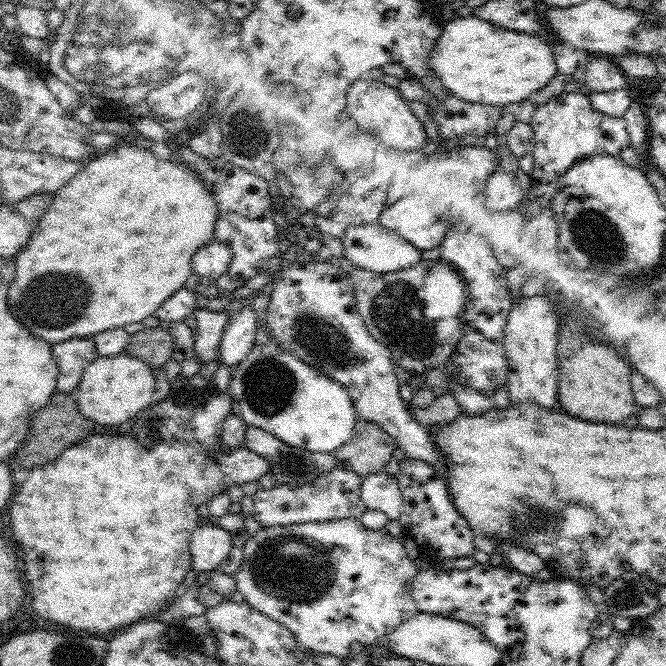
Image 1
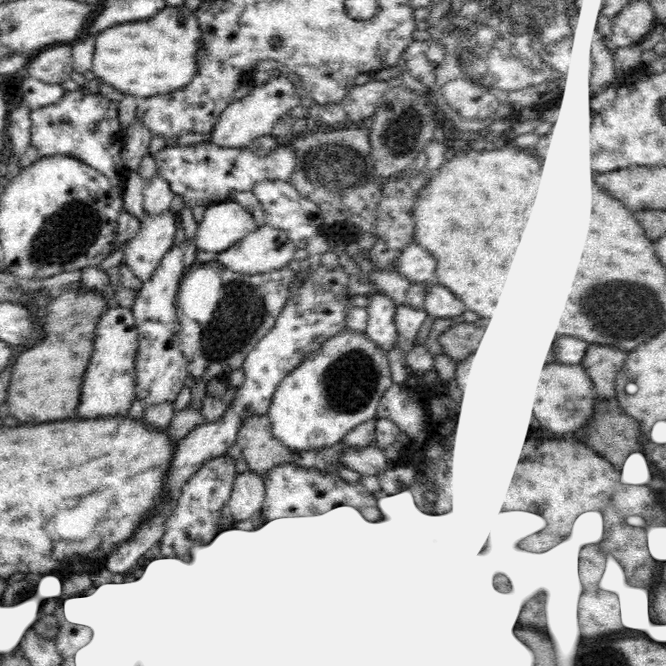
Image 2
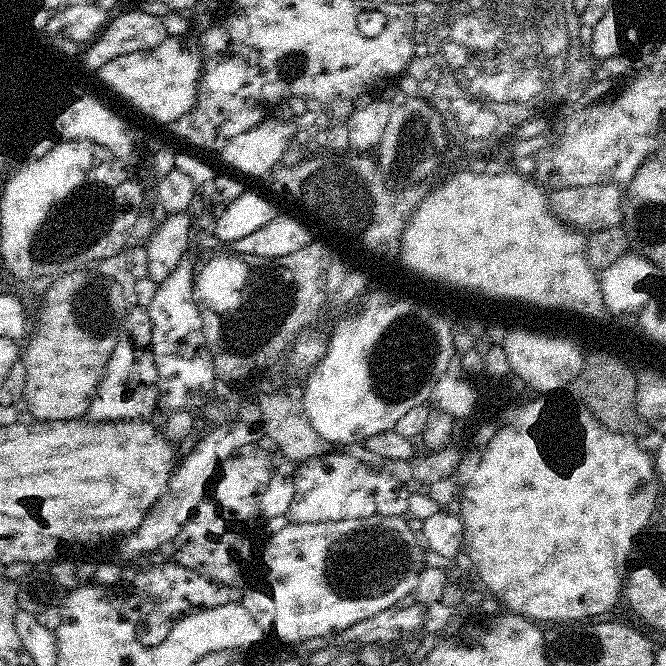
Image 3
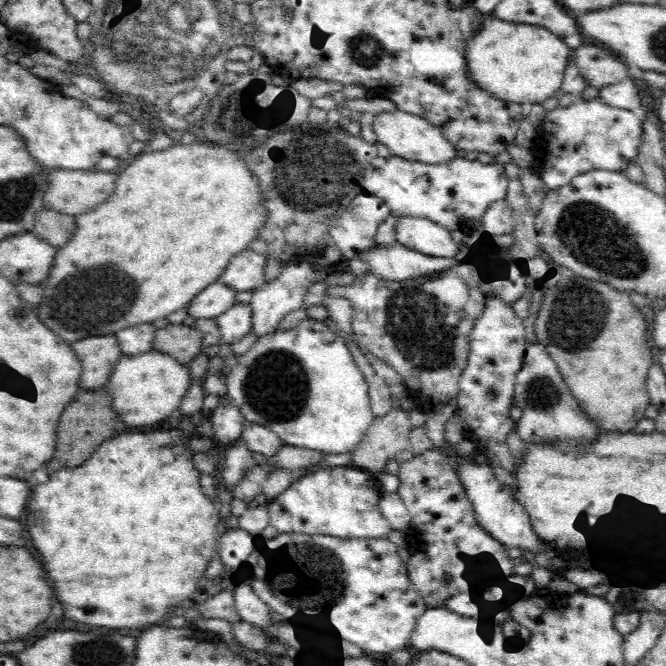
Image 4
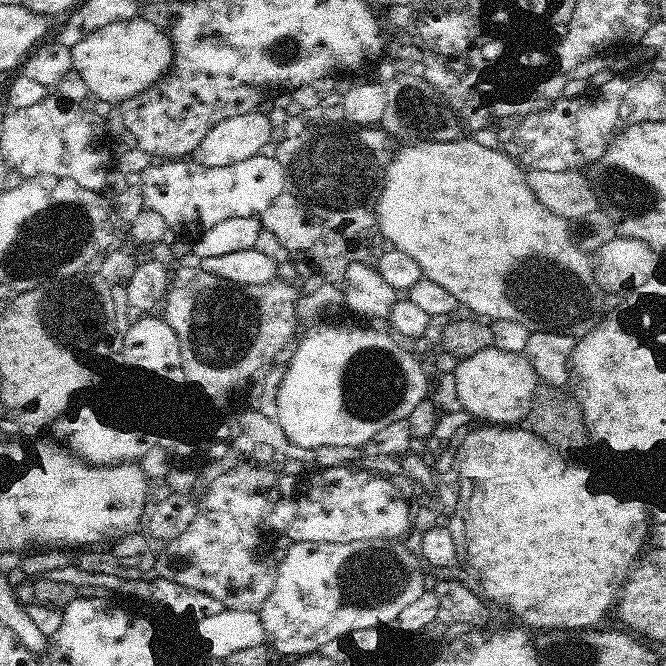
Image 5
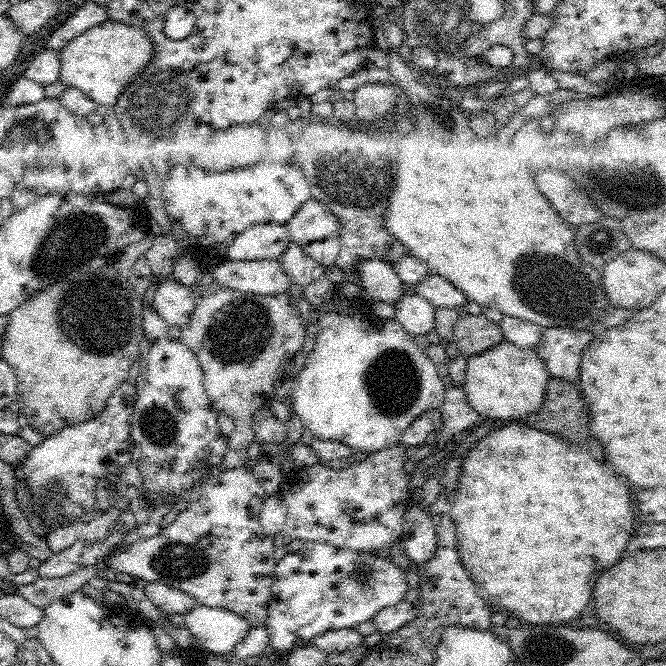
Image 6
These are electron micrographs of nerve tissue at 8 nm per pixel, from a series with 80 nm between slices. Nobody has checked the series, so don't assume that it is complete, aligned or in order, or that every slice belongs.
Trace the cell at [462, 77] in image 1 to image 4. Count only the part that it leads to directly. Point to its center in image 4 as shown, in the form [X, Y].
[520, 64]

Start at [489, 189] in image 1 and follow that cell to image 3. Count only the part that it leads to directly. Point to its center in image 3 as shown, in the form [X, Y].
[175, 193]

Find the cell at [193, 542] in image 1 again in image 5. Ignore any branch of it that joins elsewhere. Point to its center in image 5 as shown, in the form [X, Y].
[437, 545]

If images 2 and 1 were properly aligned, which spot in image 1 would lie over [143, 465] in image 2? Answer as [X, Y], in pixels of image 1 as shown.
[496, 464]

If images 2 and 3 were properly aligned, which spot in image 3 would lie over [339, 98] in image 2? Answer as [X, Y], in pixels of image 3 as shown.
[347, 122]

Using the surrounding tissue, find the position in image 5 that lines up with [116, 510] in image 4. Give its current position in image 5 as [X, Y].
[563, 511]

